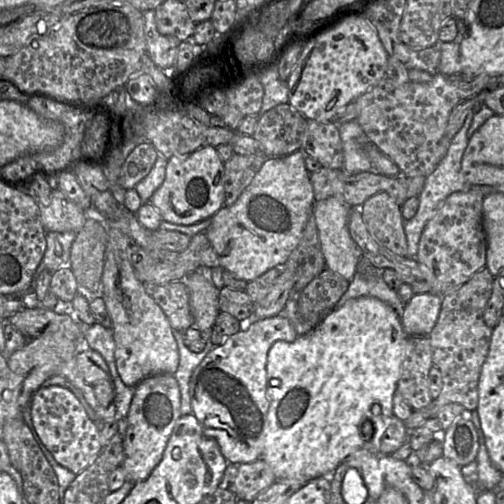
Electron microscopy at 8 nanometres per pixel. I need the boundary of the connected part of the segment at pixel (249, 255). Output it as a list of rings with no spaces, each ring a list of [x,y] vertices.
[[[297,150],[282,157],[267,157],[251,183],[231,206],[222,206],[212,217],[205,230],[209,243],[215,250],[220,267],[237,278],[252,281],[271,268],[281,268],[299,244],[310,212],[315,204],[310,173],[304,163],[304,153]]]

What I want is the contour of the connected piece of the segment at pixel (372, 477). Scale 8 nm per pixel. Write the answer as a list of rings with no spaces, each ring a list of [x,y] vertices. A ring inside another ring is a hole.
[[[362,448],[347,456],[342,463],[355,468],[360,473],[368,490],[367,500],[376,500],[381,496],[386,488],[386,482],[379,467],[378,455]]]

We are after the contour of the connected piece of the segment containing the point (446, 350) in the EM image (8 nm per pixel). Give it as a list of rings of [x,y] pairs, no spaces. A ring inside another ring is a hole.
[[[484,267],[466,283],[443,295],[437,322],[429,334],[433,364],[440,370],[443,388],[440,395],[422,410],[414,410],[404,420],[406,428],[415,429],[428,419],[436,417],[441,407],[457,403],[467,411],[478,407],[478,384],[482,366],[487,358],[493,328],[488,327],[483,314],[492,293],[494,276]]]

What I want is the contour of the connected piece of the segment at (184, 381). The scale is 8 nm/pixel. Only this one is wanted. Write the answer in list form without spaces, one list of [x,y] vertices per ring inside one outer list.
[[[173,330],[173,334],[179,352],[179,365],[174,374],[174,377],[179,384],[181,393],[180,410],[181,415],[188,415],[192,413],[191,398],[189,392],[189,385],[192,374],[214,346],[208,340],[206,347],[202,352],[194,353],[190,351],[188,346],[185,345],[183,332]]]

